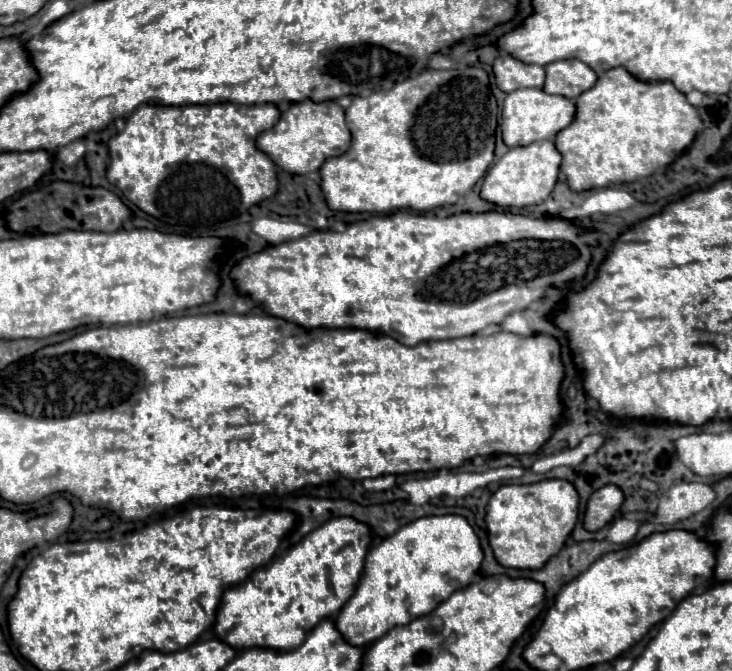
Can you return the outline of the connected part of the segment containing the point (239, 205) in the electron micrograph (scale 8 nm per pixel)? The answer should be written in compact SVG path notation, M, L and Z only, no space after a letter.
M208 104L208 106L138 106L126 128L110 138L110 166L106 178L122 190L146 214L180 226L190 234L212 230L218 224L244 214L250 206L270 198L278 190L274 162L256 148L260 132L274 128L280 120L276 104Z

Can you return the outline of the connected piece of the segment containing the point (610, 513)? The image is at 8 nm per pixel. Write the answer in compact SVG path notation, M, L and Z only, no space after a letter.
M608 484L604 488L598 488L590 496L588 506L586 506L586 514L584 514L586 530L596 532L604 528L614 518L614 514L620 510L622 502L624 502L624 494L618 486Z

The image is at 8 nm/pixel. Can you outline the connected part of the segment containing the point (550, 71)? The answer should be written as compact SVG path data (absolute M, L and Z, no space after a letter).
M560 60L546 66L544 92L560 94L570 100L576 100L582 92L590 90L596 84L596 72L580 60Z

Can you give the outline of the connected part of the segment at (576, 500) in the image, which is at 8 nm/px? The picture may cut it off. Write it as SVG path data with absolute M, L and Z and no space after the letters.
M550 478L550 480L540 480L536 484L500 486L498 492L492 494L492 498L486 506L488 538L490 538L490 544L494 548L496 560L508 568L542 568L548 558L552 558L560 552L566 538L574 530L576 520L578 520L578 504L580 504L580 496L568 480Z

